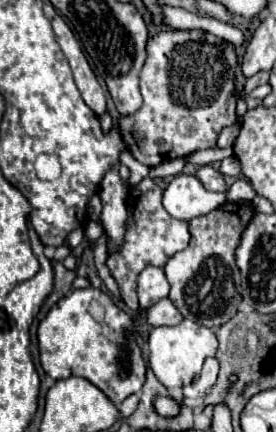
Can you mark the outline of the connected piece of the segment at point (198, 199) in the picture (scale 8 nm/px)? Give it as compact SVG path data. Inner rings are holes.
M179 174L163 192L165 210L177 220L193 220L221 208L227 202L223 192L209 192L205 186L187 174Z

